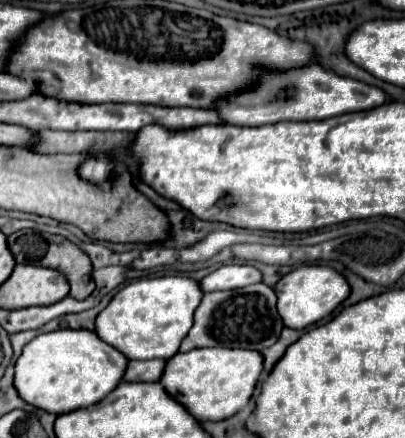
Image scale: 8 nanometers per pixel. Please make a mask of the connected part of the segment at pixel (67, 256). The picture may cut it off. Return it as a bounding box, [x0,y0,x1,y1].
[41,239,95,299]

